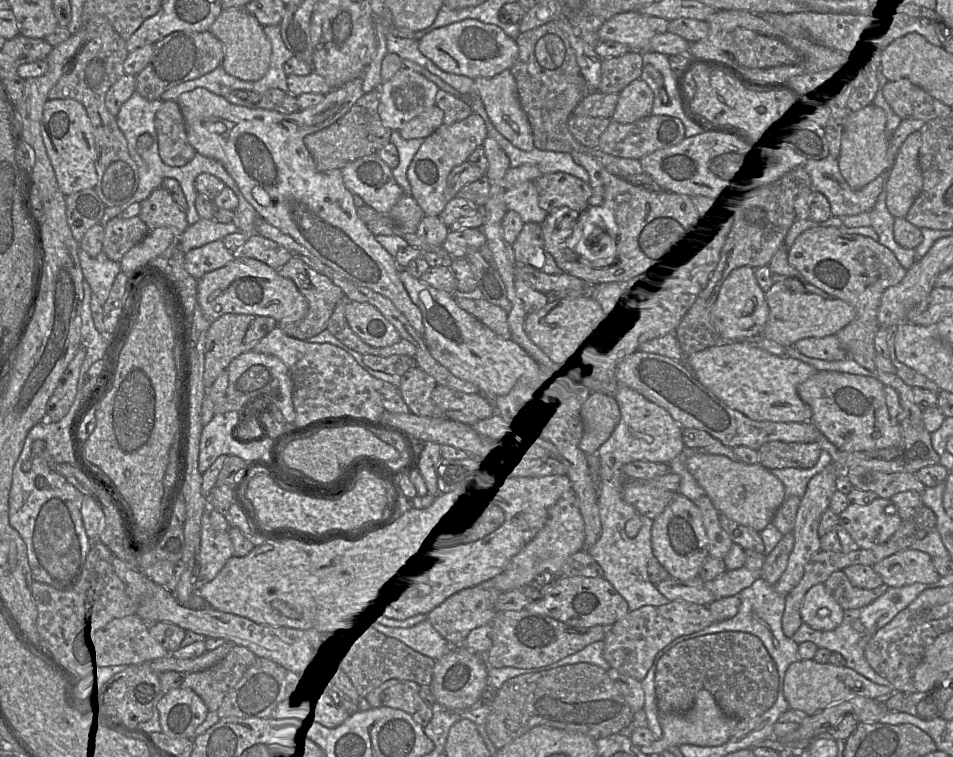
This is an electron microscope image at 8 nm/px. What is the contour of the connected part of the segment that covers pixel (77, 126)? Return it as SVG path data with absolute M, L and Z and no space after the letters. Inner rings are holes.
M48 99L43 107L41 135L58 187L65 196L96 186L97 154L93 127L80 102L74 99Z

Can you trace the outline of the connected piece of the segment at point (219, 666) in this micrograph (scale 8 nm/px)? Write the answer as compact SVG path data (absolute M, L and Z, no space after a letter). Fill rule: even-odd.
M234 645L216 665L204 671L189 673L180 688L192 689L209 711L218 711L224 697L253 665L256 657L246 647Z

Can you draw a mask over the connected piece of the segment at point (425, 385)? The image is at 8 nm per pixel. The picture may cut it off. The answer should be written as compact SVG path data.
M420 367L407 370L402 376L399 393L411 413L432 418L446 418L445 412L432 401L436 380Z

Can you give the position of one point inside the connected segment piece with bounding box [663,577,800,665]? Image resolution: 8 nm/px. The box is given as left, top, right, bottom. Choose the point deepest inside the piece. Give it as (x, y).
(760, 613)

